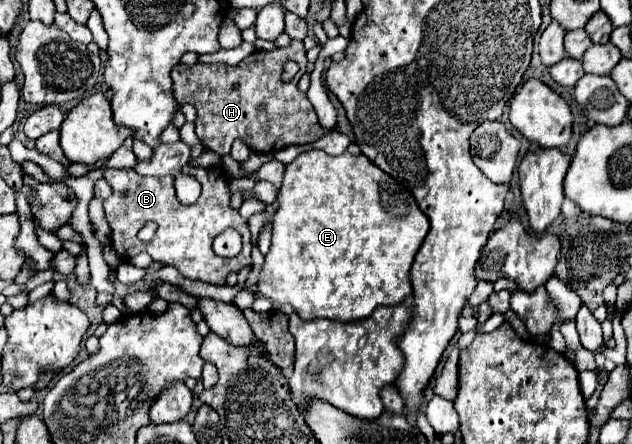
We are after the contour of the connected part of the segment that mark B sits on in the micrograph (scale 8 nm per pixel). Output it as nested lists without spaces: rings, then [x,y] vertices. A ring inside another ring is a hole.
[[[185,164],[181,172],[197,178],[203,188],[199,200],[191,206],[185,206],[177,200],[173,188],[173,176],[165,176],[165,178],[141,176],[135,170],[115,170],[115,168],[107,168],[103,172],[103,178],[113,188],[113,194],[103,202],[105,216],[113,234],[111,246],[117,250],[121,260],[129,260],[139,252],[147,252],[153,260],[175,266],[181,272],[181,276],[189,280],[201,280],[201,282],[221,286],[225,284],[227,274],[239,272],[243,266],[251,264],[249,220],[245,220],[237,210],[231,208],[227,174],[221,168],[201,168],[201,166]],[[151,220],[159,224],[157,234],[151,242],[141,242],[137,238],[137,232]],[[225,228],[235,228],[241,236],[245,236],[243,250],[235,258],[221,258],[211,248],[213,238],[221,234]]]

